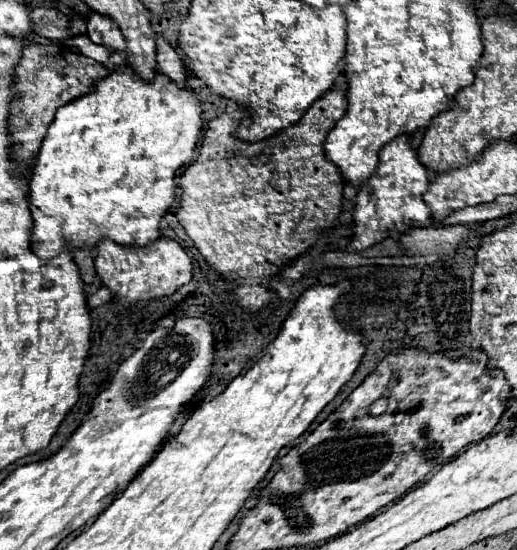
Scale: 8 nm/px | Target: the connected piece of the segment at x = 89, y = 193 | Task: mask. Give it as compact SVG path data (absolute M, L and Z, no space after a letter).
M124 64L122 68L110 68L106 78L100 78L92 84L92 92L74 98L72 102L60 106L56 110L56 118L52 122L52 126L48 128L42 148L38 152L38 156L34 158L34 166L32 166L32 178L30 178L30 212L32 212L32 220L34 220L34 228L32 228L32 250L38 258L48 260L58 256L64 250L74 250L74 248L82 248L82 246L96 246L98 240L102 238L110 238L114 242L120 242L124 246L144 246L150 244L150 240L156 240L160 236L158 224L162 220L162 216L166 214L166 210L172 206L174 202L174 176L176 170L180 166L184 166L186 162L192 162L194 154L196 154L196 144L200 140L200 132L202 132L202 112L204 112L204 100L198 96L198 90L186 86L186 84L176 84L172 82L166 74L156 72L152 80L144 80L140 78L134 68L130 64Z

